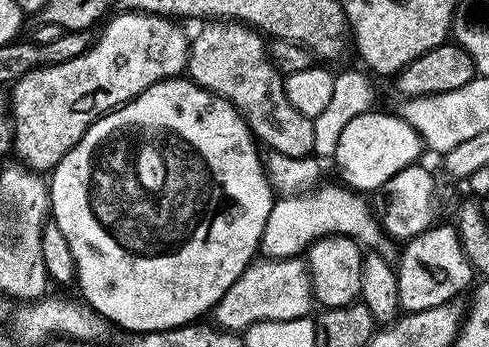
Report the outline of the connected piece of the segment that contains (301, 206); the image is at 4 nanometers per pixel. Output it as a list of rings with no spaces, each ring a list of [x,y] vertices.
[[[322,183],[312,191],[297,195],[286,195],[273,205],[267,218],[267,226],[261,235],[260,251],[266,257],[285,260],[289,257],[300,257],[310,244],[322,236],[349,236],[366,249],[386,258],[392,257],[394,241],[381,231],[378,217],[369,209],[364,195],[352,188],[335,184]]]

